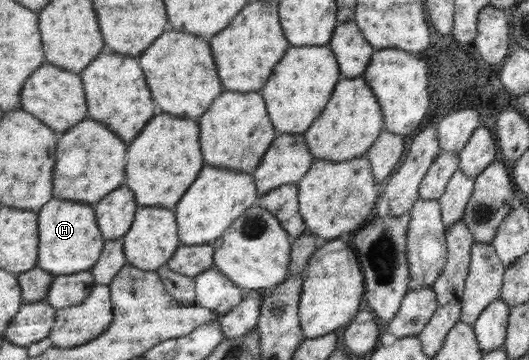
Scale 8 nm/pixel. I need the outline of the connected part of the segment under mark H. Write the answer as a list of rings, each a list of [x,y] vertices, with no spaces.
[[[53,198],[37,211],[37,224],[39,224],[37,266],[55,276],[90,271],[104,253],[106,240],[92,205]]]

